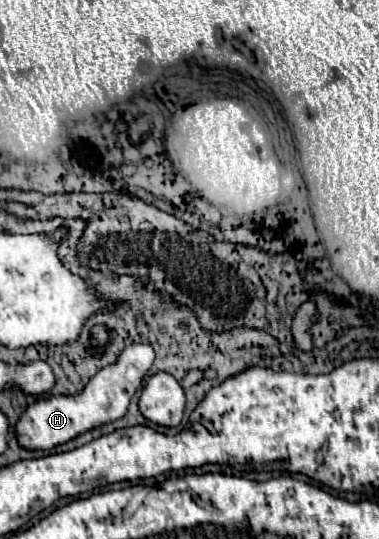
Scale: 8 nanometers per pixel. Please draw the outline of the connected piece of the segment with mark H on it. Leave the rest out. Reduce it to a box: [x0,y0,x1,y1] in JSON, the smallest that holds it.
[17,344,154,450]

